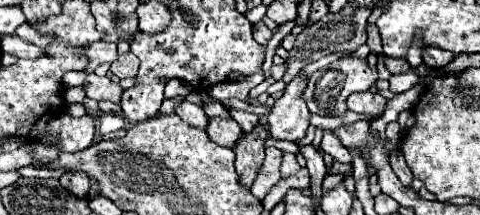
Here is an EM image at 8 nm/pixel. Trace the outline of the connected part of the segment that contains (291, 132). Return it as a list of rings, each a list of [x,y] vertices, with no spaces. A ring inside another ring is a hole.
[[[296,75],[284,89],[284,95],[276,99],[274,107],[268,115],[268,133],[272,139],[286,139],[298,143],[308,129],[310,111],[306,103],[300,99],[306,87],[306,79]]]

